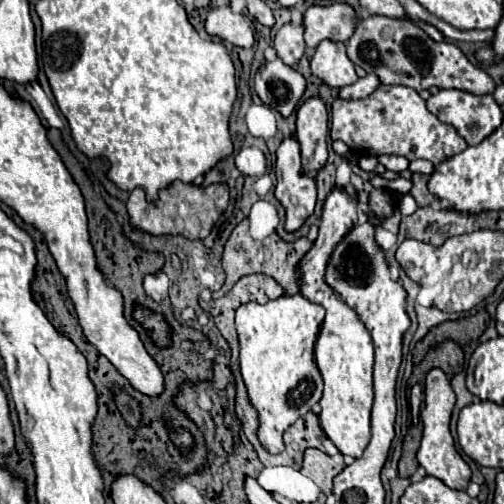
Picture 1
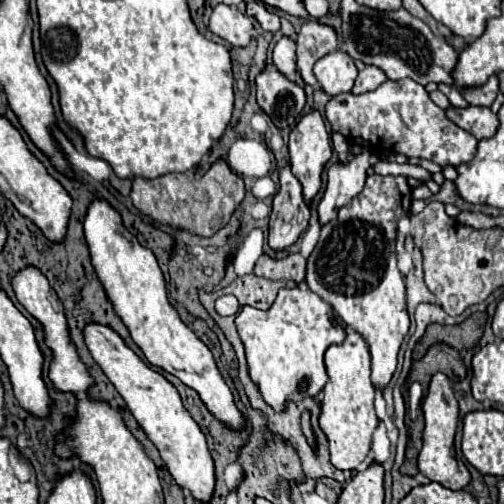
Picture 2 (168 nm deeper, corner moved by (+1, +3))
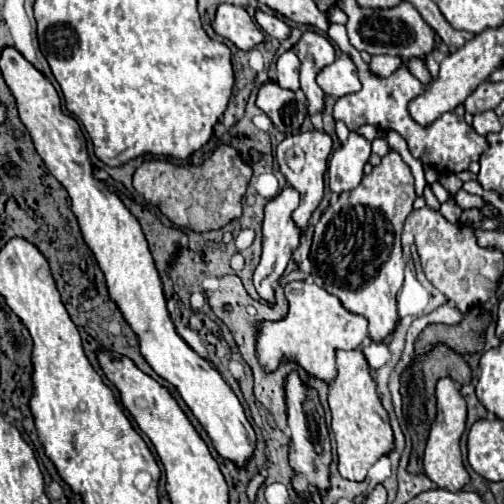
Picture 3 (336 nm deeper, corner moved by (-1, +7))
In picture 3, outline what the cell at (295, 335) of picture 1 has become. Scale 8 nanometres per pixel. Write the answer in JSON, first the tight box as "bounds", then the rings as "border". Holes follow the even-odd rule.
{"bounds":[258,282,368,382],"border":[[[288,282],[286,298],[290,302],[288,316],[280,322],[264,322],[258,336],[258,360],[272,372],[286,360],[296,360],[308,374],[332,382],[336,376],[336,350],[356,350],[368,338],[368,322],[364,316],[348,312],[342,302],[324,288],[308,282]]]}

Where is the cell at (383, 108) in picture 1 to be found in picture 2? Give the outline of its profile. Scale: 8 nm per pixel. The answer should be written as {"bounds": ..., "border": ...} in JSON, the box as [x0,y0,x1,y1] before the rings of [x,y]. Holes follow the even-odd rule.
{"bounds":[326,78,478,166],"border":[[[410,78],[396,82],[386,80],[374,92],[358,96],[350,92],[338,94],[326,104],[326,118],[332,126],[332,132],[340,132],[350,142],[352,138],[362,138],[374,150],[382,150],[386,142],[386,150],[390,152],[400,152],[410,158],[426,158],[438,166],[458,166],[470,162],[478,144],[470,132],[446,118],[444,110],[430,100],[424,86]]]}

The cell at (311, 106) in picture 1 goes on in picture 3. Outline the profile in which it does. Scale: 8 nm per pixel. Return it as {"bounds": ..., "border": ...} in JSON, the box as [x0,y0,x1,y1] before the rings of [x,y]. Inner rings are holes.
{"bounds":[276,130,332,234],"border":[[[320,130],[292,134],[276,148],[276,160],[278,160],[280,172],[286,176],[286,182],[300,194],[300,206],[292,212],[292,220],[300,230],[300,234],[306,232],[312,212],[318,208],[320,200],[324,198],[324,172],[328,168],[330,152],[332,152],[332,140],[326,132],[320,132]]]}

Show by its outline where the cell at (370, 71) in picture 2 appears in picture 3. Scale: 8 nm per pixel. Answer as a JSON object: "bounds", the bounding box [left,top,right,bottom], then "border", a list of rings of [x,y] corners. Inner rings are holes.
{"bounds":[370,54,402,76],"border":[[[376,54],[376,56],[372,56],[372,62],[370,62],[372,72],[378,76],[390,76],[400,66],[402,66],[402,58],[390,56],[390,54]]]}

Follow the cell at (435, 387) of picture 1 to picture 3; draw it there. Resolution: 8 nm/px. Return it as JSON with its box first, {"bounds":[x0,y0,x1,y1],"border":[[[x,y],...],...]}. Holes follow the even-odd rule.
{"bounds":[424,378,470,492],"border":[[[442,378],[438,382],[436,398],[438,398],[438,414],[430,428],[430,436],[428,436],[428,444],[426,444],[424,472],[438,488],[458,492],[470,480],[470,476],[464,468],[464,462],[462,462],[462,452],[460,452],[460,438],[466,428],[466,400],[462,398],[456,382],[450,378]]]}

